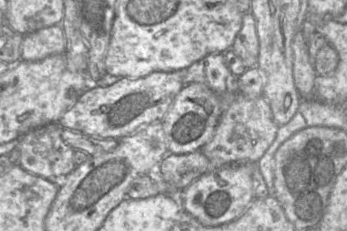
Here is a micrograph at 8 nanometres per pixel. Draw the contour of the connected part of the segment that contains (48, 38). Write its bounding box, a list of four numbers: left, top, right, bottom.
[21,24,65,62]

